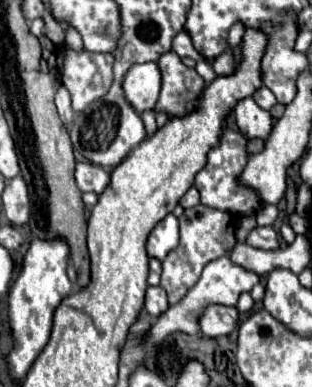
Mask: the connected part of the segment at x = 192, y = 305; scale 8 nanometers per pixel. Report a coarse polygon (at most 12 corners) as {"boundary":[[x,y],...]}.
{"boundary":[[229,257],[205,265],[187,295],[155,319],[145,339],[199,333],[209,303],[237,305],[259,275]]}

